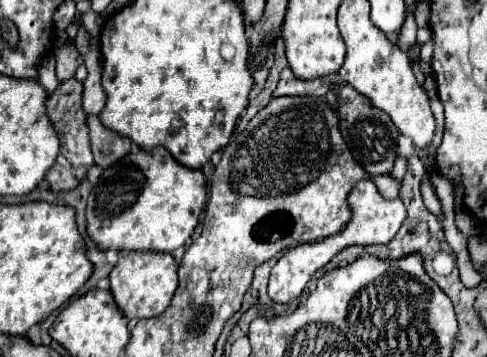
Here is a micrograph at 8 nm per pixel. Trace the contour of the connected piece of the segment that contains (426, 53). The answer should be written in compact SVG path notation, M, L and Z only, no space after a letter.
M433 38L421 46L421 54L419 54L419 60L421 60L421 68L423 68L423 70L427 70L427 72L429 72L429 64L431 64L433 48L435 48L435 44L433 44Z

